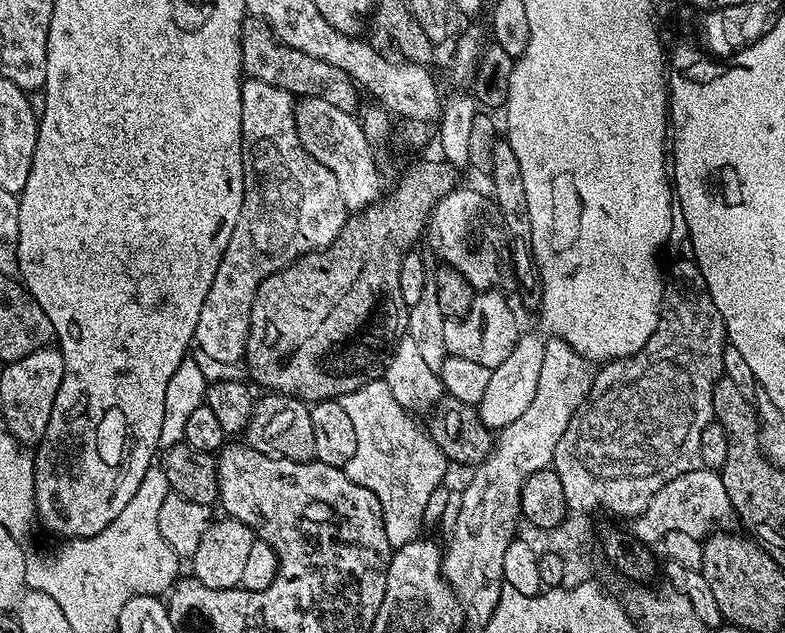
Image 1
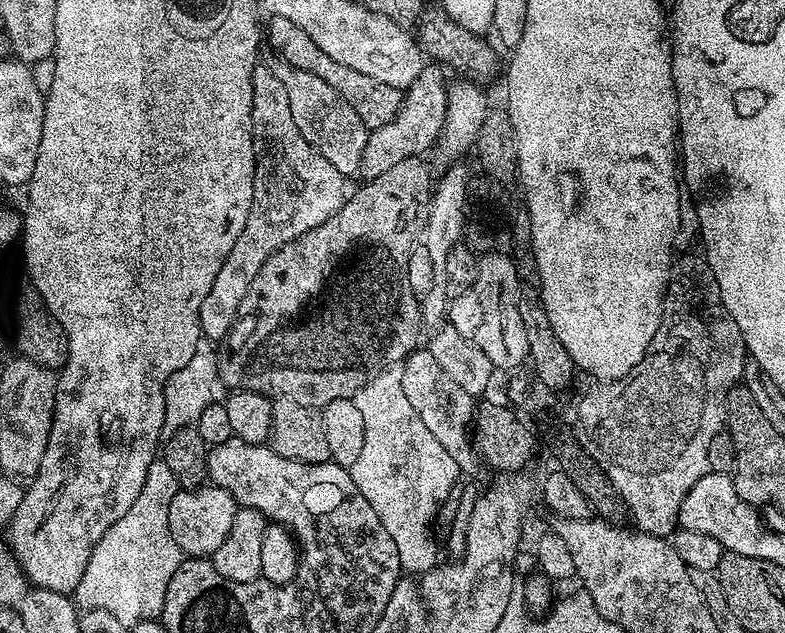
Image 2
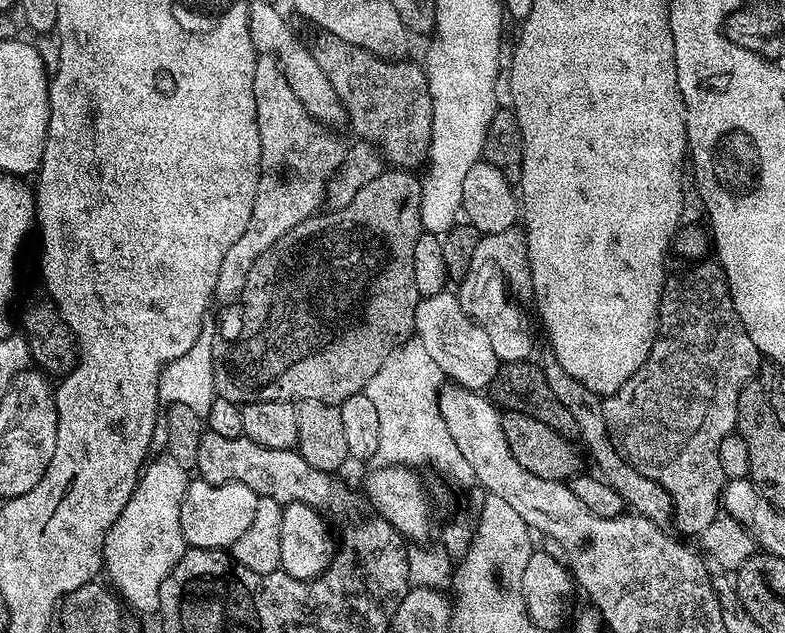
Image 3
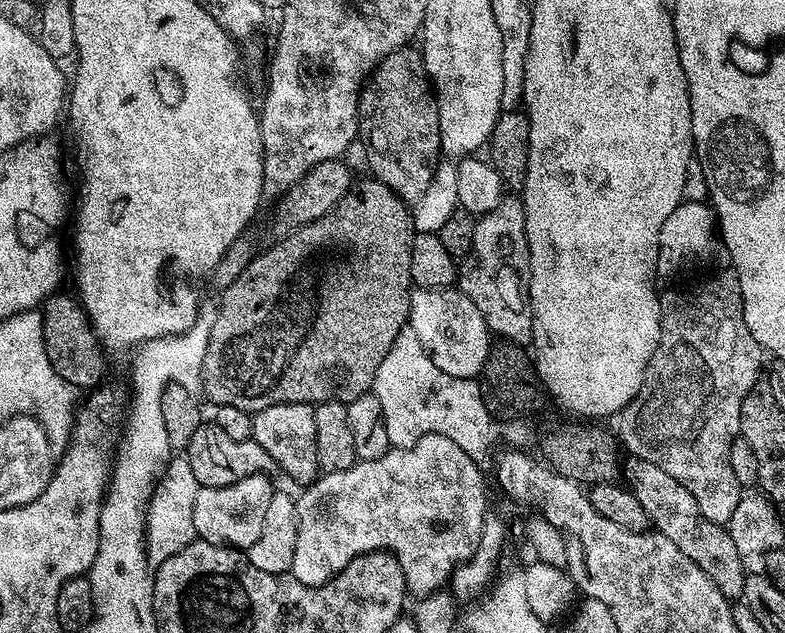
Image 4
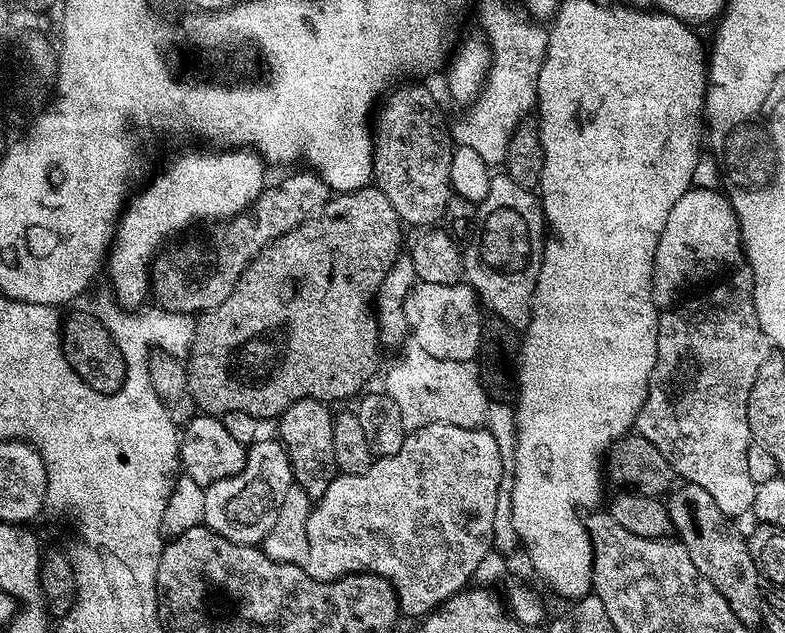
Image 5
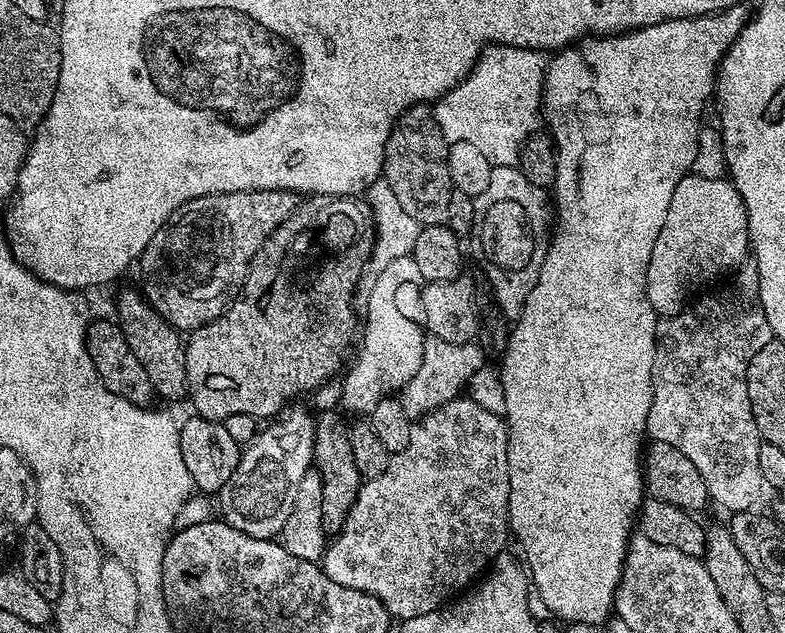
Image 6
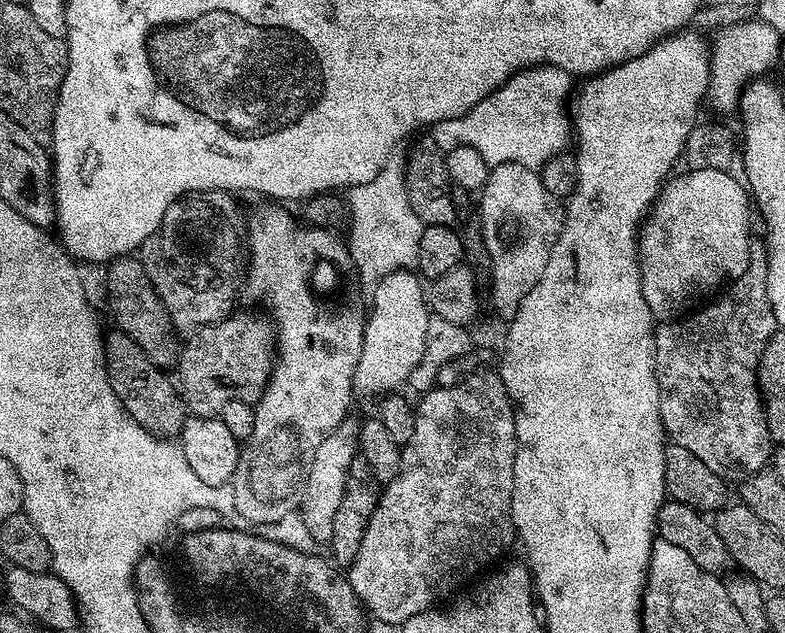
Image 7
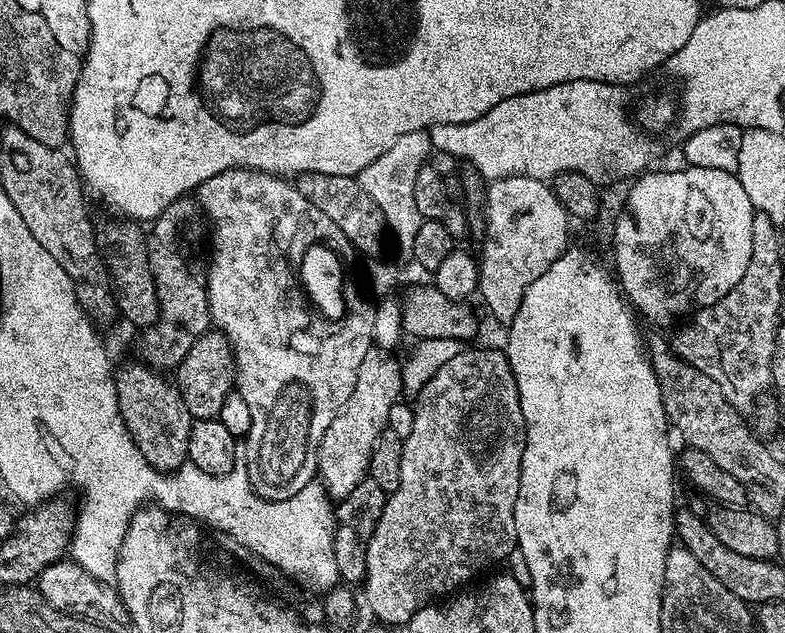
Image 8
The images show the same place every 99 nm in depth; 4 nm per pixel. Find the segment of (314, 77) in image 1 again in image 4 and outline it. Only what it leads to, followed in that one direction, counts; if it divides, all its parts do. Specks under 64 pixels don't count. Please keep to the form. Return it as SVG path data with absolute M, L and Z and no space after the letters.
M405 46L398 50L394 50L388 56L384 57L382 63L376 67L376 71L372 73L370 79L363 85L360 93L360 106L358 109L358 136L362 141L362 144L364 140L365 146L368 147L368 164L372 167L371 175L375 177L375 179L382 181L386 186L390 186L390 190L394 190L394 192L402 197L402 199L409 202L419 202L423 198L423 195L426 194L426 190L429 189L432 179L435 178L437 167L442 160L437 95L430 83L427 70L424 68L421 49L419 47Z

